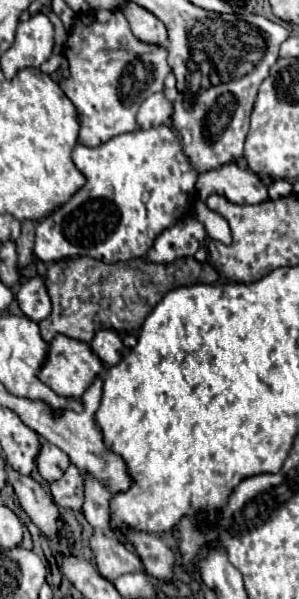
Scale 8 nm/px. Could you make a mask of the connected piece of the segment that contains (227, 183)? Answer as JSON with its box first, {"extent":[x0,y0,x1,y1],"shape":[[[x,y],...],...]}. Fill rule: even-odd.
{"extent":[197,162,269,204],"shape":[[[233,162],[217,170],[205,170],[197,176],[197,196],[201,200],[211,194],[221,194],[233,204],[261,204],[269,200],[267,186],[247,168]]]}

